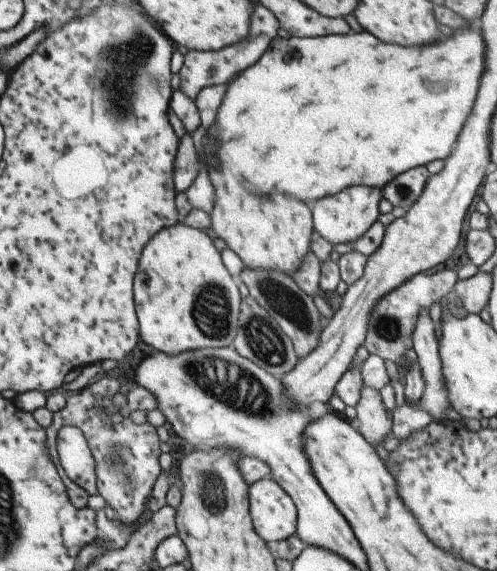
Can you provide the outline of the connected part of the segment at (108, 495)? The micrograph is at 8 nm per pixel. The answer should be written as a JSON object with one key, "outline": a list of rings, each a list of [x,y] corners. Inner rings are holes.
{"outline":[[[110,372],[96,383],[83,388],[80,394],[73,394],[68,398],[66,408],[54,413],[53,424],[47,431],[52,459],[59,467],[61,478],[64,478],[68,486],[69,498],[77,508],[87,508],[85,503],[89,492],[71,480],[60,462],[58,432],[66,426],[79,427],[85,433],[98,464],[99,495],[116,510],[122,524],[133,524],[143,516],[145,506],[150,506],[153,489],[162,475],[159,464],[161,440],[157,436],[155,426],[147,422],[142,425],[135,424],[129,419],[127,411],[119,410],[117,406],[112,405],[113,400],[110,398],[119,392],[123,383],[121,374]]]}

